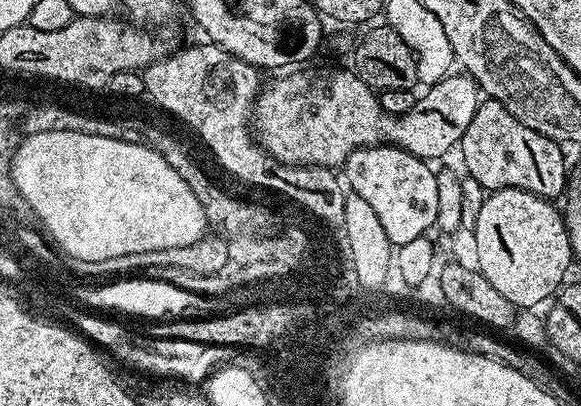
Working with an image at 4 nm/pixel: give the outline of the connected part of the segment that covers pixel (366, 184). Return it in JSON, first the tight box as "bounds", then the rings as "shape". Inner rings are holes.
{"bounds":[342,145,436,247],"shape":[[[377,145],[359,147],[342,165],[342,175],[351,194],[364,198],[378,217],[386,237],[396,247],[406,241],[425,238],[436,227],[436,171],[425,160],[406,153],[400,147]],[[344,171],[344,173],[343,173]],[[352,186],[352,187],[350,187]]]}

